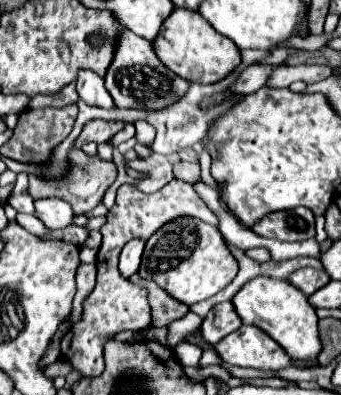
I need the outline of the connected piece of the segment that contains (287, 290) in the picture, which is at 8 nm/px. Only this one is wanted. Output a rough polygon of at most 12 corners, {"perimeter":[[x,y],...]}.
{"perimeter":[[251,279],[233,305],[291,359],[315,359],[319,319],[289,281]]}

